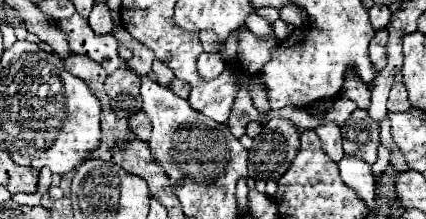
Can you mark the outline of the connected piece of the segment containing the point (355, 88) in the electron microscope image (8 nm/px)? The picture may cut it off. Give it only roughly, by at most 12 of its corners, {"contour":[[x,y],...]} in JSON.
{"contour":[[347,71],[341,95],[361,109],[369,107],[367,83]]}

